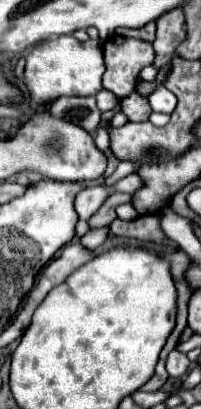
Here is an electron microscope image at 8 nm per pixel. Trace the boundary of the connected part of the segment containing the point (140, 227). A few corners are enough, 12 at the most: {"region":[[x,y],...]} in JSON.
{"region":[[157,215],[133,221],[115,219],[113,235],[137,241],[171,243],[165,239]]}

